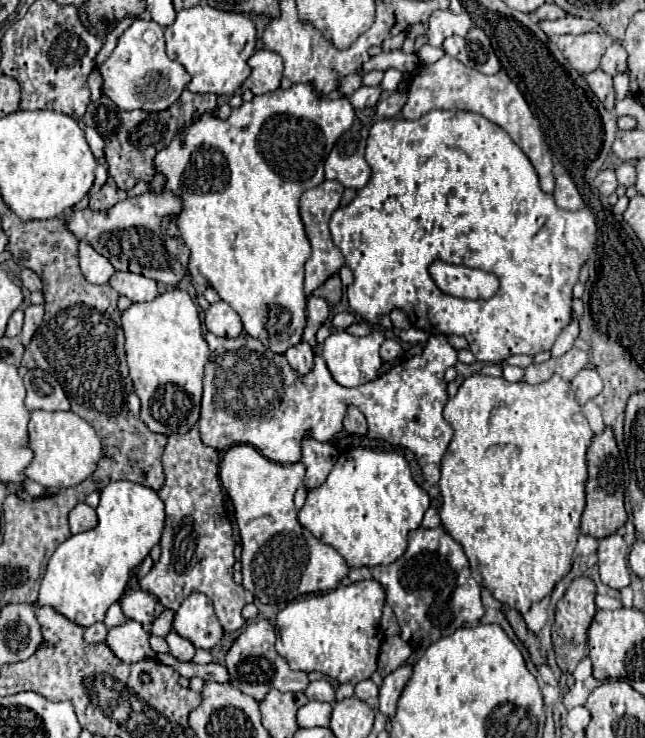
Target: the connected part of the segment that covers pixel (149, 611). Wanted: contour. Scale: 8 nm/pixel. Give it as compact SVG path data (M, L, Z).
M130 590L120 600L120 608L122 608L124 616L140 622L144 628L150 628L154 616L156 616L154 604L156 604L154 596L144 590Z

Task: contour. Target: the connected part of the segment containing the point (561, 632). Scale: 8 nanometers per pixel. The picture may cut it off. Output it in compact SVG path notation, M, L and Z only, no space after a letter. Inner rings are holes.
M580 576L580 578L574 578L574 582L570 584L570 588L566 590L566 594L556 606L556 622L552 626L552 644L556 652L556 662L562 672L568 672L568 674L574 672L574 668L586 654L586 630L596 614L594 596L596 596L594 582L590 578Z

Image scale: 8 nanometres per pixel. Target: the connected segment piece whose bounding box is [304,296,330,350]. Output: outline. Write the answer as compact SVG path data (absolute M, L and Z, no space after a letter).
M310 296L308 298L308 326L304 330L304 340L316 350L318 342L316 342L316 332L318 328L328 320L330 316L330 304L326 304L326 300L318 298L318 296Z

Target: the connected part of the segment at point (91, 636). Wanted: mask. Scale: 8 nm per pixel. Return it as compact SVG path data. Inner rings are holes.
M96 622L96 624L92 624L92 626L88 626L88 628L84 630L84 640L90 642L90 644L94 644L94 642L104 642L106 632L108 632L108 628L106 628L102 622Z

